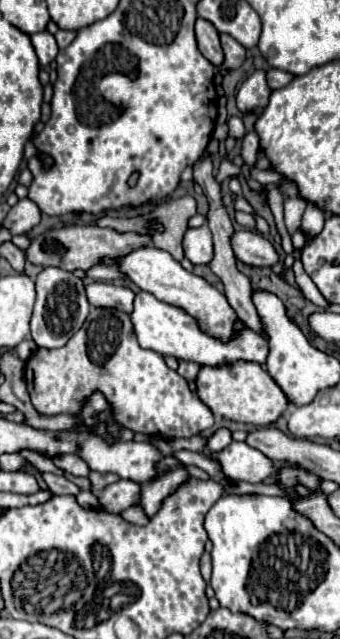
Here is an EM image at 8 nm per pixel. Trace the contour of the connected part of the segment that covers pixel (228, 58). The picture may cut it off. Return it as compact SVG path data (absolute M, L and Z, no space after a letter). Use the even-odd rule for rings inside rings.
M220 35L220 41L222 41L222 49L224 49L224 65L222 65L222 69L240 67L242 61L244 61L246 49L240 43L236 43L236 39L232 39L230 35Z

